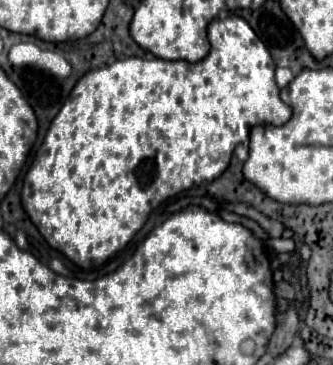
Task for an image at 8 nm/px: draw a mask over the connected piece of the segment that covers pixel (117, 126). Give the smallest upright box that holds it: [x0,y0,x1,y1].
[21,16,291,268]

